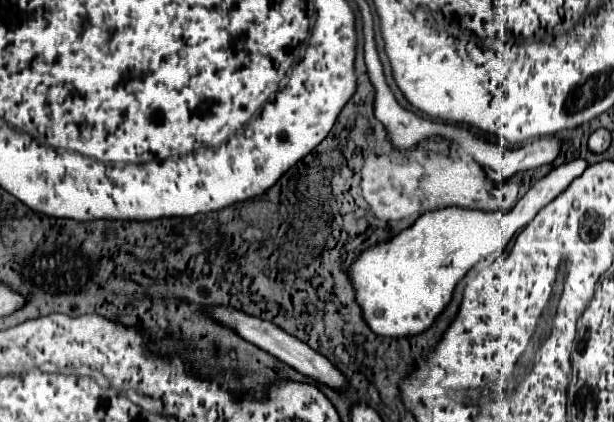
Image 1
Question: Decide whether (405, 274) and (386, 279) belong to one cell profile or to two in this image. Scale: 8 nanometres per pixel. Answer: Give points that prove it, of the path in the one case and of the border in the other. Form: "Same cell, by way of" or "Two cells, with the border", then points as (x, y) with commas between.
Same cell, by way of (396, 271)

